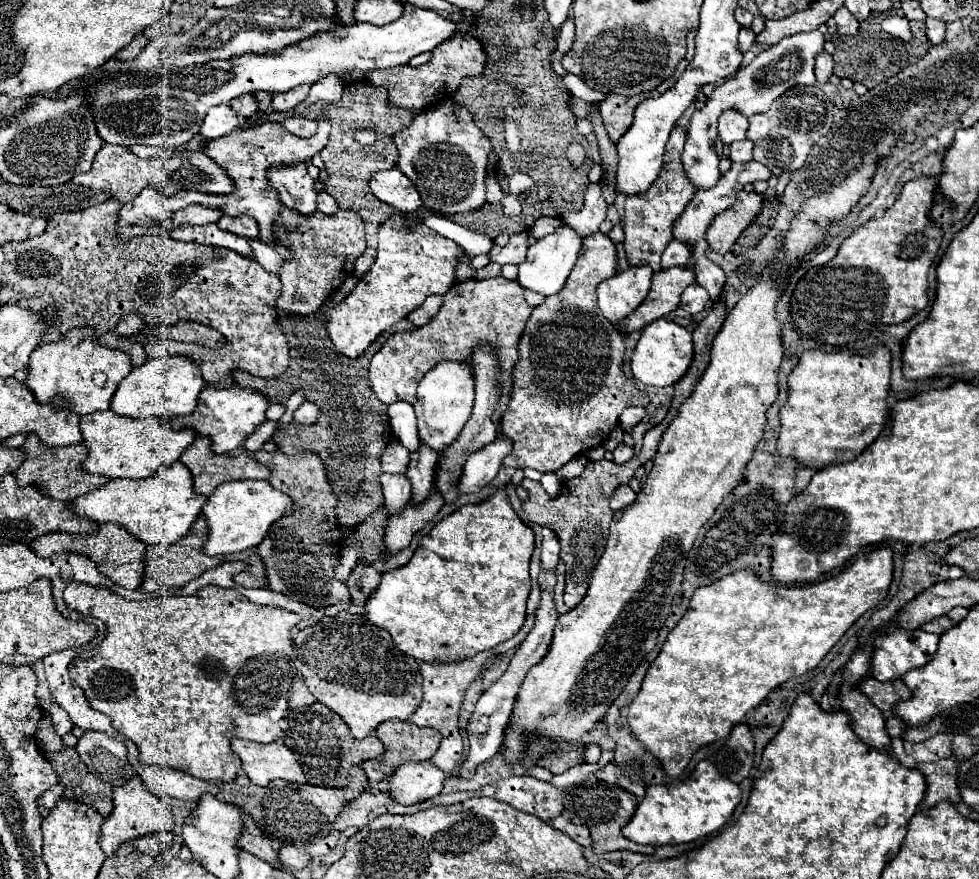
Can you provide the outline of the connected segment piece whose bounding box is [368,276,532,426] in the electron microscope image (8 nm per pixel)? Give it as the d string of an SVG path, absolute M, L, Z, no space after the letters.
M502 276L490 280L468 280L456 282L452 292L446 294L446 302L432 322L412 332L396 332L378 350L370 362L370 382L372 390L384 404L394 404L404 400L408 404L416 402L416 386L422 376L442 360L472 362L472 354L480 344L488 344L496 350L500 358L500 400L492 412L492 422L498 426L504 408L510 400L512 390L512 368L518 360L518 340L526 328L532 308L524 300L524 288L516 280L506 280Z

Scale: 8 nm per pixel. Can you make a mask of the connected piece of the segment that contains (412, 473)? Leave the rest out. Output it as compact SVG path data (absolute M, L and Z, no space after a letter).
M420 446L420 450L410 456L406 476L412 486L412 500L418 500L418 504L422 504L422 500L428 498L428 488L432 488L432 474L436 460L438 454L432 452L432 448L424 446Z

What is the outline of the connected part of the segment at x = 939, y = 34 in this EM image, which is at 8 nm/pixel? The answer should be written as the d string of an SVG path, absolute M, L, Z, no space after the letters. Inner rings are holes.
M926 18L926 34L932 44L944 42L944 32L946 32L946 22L938 18Z

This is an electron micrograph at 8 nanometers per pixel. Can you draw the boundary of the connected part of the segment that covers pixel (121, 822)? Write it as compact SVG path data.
M134 776L124 786L114 788L114 810L102 824L102 850L106 856L112 856L124 842L136 840L140 836L148 836L154 832L172 832L174 830L174 818L170 808L156 796L152 796L142 780Z

